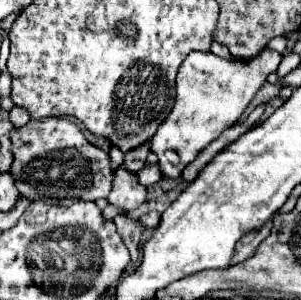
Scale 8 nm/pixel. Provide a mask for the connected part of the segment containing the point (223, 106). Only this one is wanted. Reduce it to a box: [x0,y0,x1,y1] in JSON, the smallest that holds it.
[150,50,282,178]

